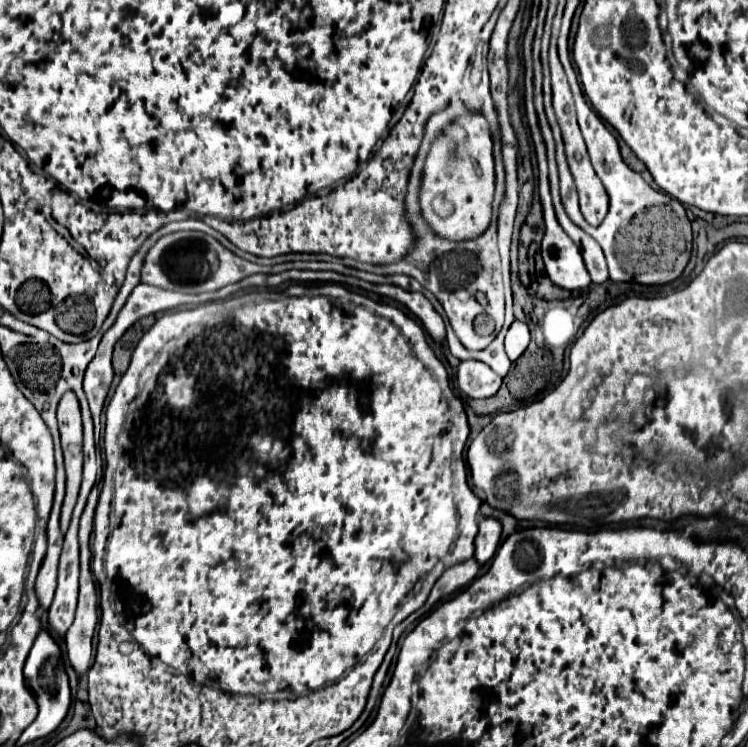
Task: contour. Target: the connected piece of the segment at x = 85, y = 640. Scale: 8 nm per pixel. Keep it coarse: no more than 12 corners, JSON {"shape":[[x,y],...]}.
{"shape":[[93,575],[79,577],[79,605],[65,635],[81,677],[93,659],[97,595]]}

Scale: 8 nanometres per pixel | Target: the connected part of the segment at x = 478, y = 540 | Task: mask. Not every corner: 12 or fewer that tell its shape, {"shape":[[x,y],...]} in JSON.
{"shape":[[483,519],[475,537],[475,561],[485,565],[497,551],[501,523]]}

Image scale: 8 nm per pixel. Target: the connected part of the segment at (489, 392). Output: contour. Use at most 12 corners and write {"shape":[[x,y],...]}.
{"shape":[[461,361],[457,385],[471,399],[499,391],[501,377],[481,361]]}

